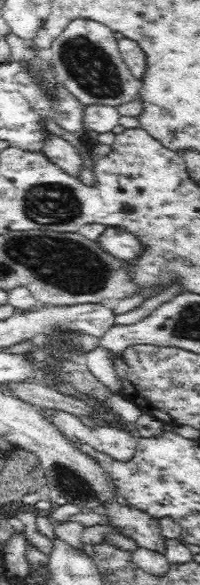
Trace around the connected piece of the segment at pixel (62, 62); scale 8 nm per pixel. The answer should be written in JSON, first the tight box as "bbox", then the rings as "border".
{"bbox":[51,19,142,107],"border":[[[80,19],[72,21],[51,44],[51,63],[58,82],[83,106],[116,107],[138,98],[142,80],[136,78],[127,67],[117,42],[109,27]]]}

